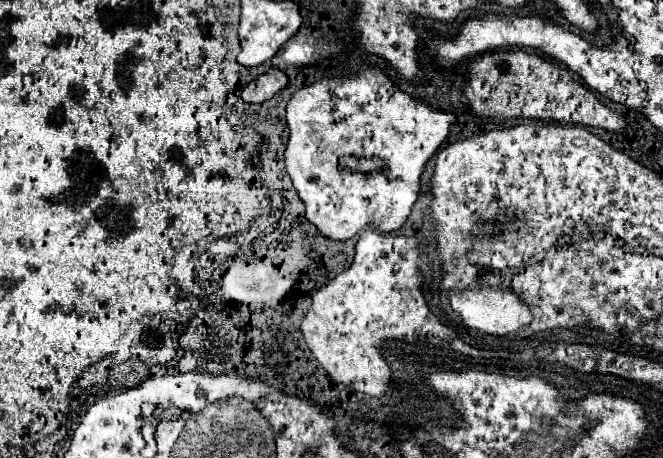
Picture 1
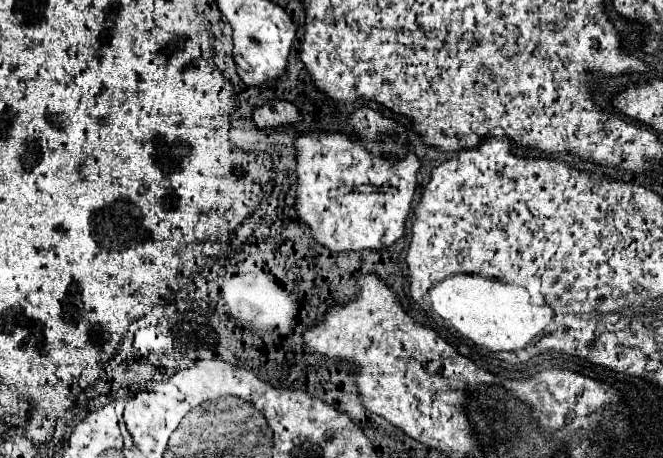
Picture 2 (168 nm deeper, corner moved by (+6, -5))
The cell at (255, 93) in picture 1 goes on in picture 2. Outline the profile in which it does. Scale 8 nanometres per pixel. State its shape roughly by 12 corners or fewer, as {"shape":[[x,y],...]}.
{"shape":[[284,99],[254,107],[256,127],[300,121],[298,109]]}

